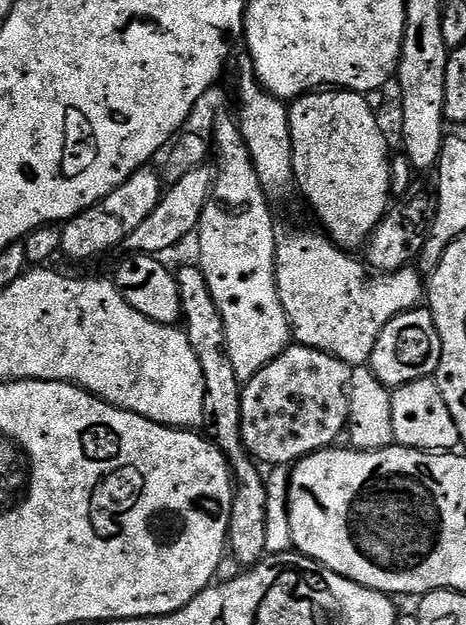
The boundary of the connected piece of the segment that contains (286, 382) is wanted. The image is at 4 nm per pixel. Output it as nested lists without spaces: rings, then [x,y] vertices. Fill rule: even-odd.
[[[291,344],[271,364],[267,364],[251,380],[244,383],[241,392],[241,431],[243,444],[249,455],[266,467],[292,467],[301,458],[316,450],[327,450],[337,437],[346,433],[349,424],[349,372],[351,367],[343,360],[310,346]]]

